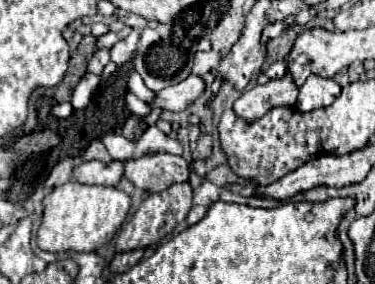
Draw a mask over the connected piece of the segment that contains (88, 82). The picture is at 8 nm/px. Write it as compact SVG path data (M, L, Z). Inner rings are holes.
M85 73L83 79L79 81L79 85L75 87L73 91L73 97L89 97L101 83L101 77L99 75L93 75L93 73Z

